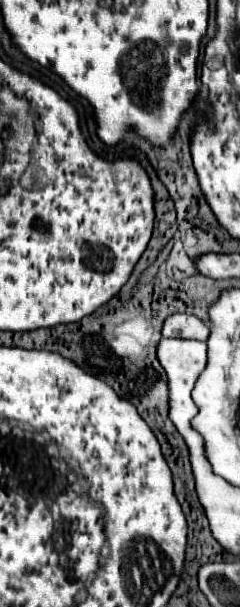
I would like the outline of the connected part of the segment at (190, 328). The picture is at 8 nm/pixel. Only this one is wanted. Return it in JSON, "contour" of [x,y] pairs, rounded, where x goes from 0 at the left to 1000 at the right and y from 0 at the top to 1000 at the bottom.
{"contour":[[[713,517],[671,540],[688,557],[804,557],[804,560],[863,560],[871,540],[821,524],[788,517]]]}

